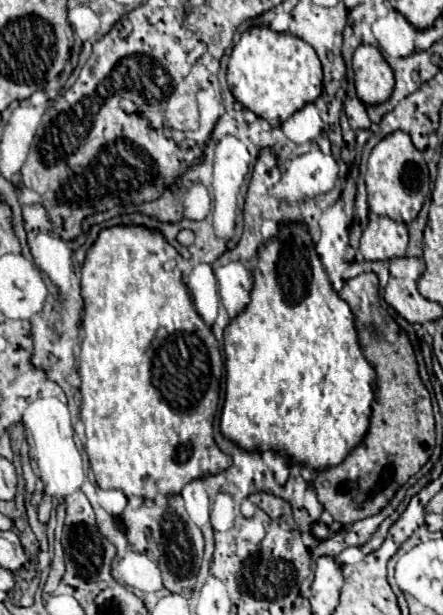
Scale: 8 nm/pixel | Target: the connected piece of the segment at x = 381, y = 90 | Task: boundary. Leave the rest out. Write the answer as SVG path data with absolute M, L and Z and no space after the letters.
M360 45L354 53L356 91L362 103L384 103L394 89L392 67L384 61L382 53L374 45Z

